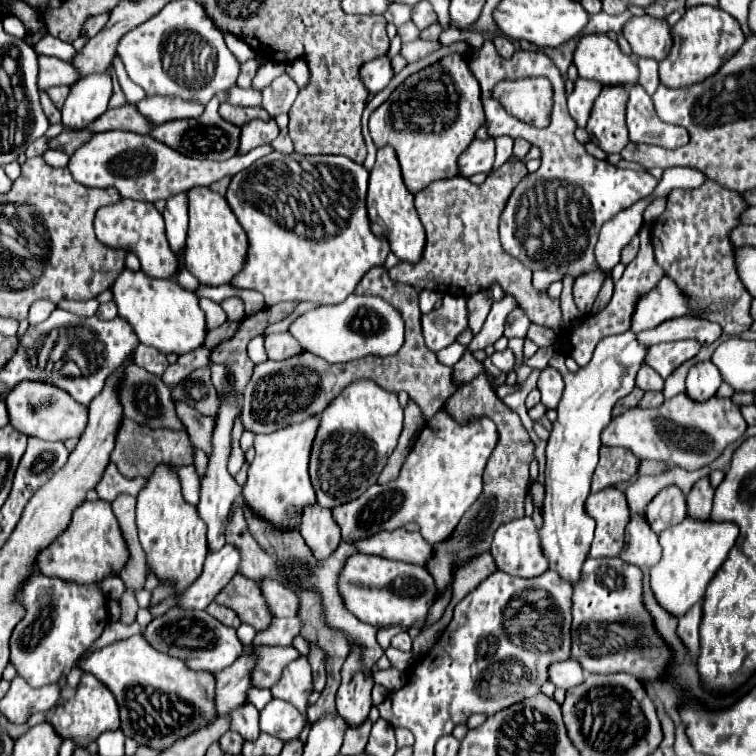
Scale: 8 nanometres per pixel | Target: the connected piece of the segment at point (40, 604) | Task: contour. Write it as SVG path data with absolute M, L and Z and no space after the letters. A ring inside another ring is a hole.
M34 573L20 591L26 615L16 625L10 637L10 663L30 687L56 683L66 669L100 637L108 623L106 597L98 591L96 583L78 585L62 579L52 579Z

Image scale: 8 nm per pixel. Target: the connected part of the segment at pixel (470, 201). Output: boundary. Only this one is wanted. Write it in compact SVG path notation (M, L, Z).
M518 159L516 163L506 163L502 165L498 171L490 173L488 179L482 185L472 185L468 179L460 179L460 177L452 177L452 179L442 179L442 181L434 181L428 187L424 187L422 191L416 193L416 211L422 219L422 225L426 229L426 245L424 245L424 253L422 259L418 263L406 263L400 261L398 265L394 265L388 275L392 281L400 281L400 283L408 283L416 289L430 289L442 295L464 295L470 297L478 291L488 289L494 281L498 281L504 289L504 293L514 295L518 301L518 307L528 315L530 321L552 329L556 335L562 335L566 331L564 323L562 323L562 313L560 313L560 303L558 299L550 299L544 293L538 293L532 287L532 271L522 265L518 259L514 259L512 255L508 255L502 245L500 245L500 235L498 235L498 219L500 213L512 193L512 189L526 177L526 163L524 159Z

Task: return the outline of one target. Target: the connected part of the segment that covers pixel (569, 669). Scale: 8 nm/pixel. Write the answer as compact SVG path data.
M566 659L566 661L560 661L560 663L552 663L548 675L550 675L550 681L556 687L560 687L560 689L572 689L572 687L580 685L586 679L584 669L574 659Z

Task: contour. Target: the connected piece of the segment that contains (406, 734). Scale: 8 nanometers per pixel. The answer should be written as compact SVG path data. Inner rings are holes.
M395 728L395 737L397 741L397 748L413 746L415 741L412 732L404 728Z

